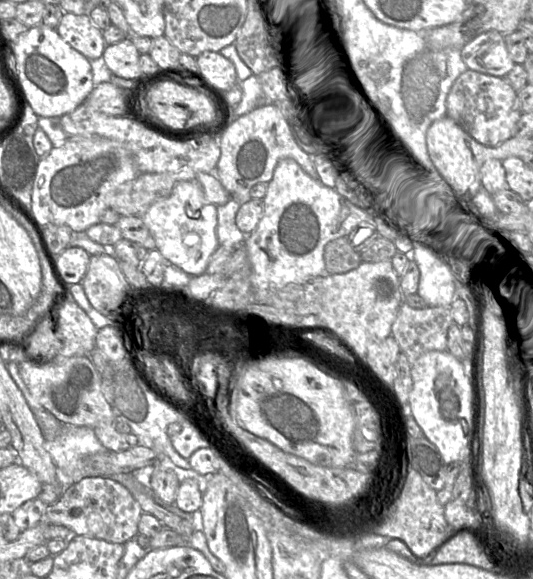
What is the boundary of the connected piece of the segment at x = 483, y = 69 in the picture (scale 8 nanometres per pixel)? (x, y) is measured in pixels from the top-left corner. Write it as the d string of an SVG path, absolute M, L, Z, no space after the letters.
M497 31L477 35L461 49L461 58L469 70L500 78L515 65L504 36Z

